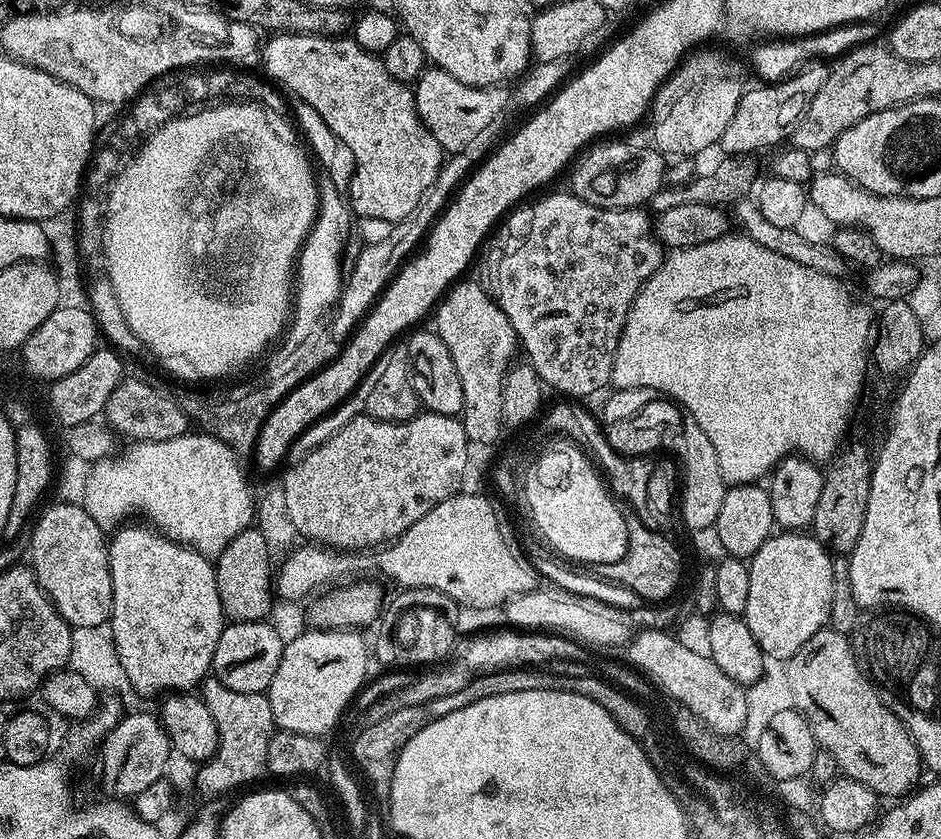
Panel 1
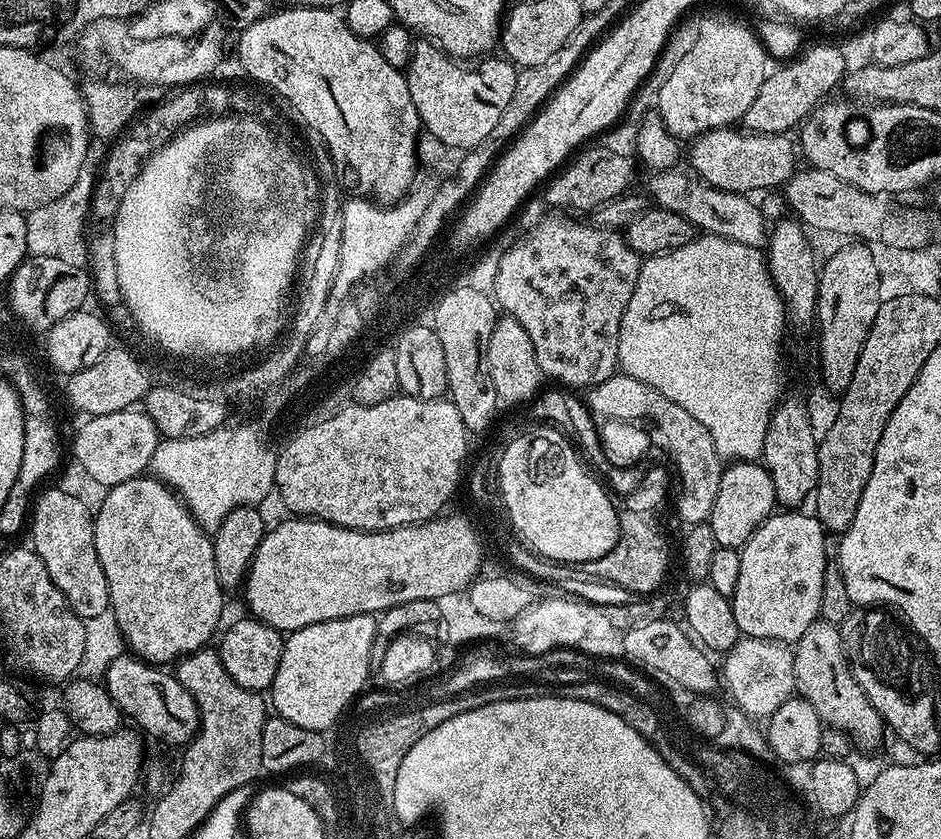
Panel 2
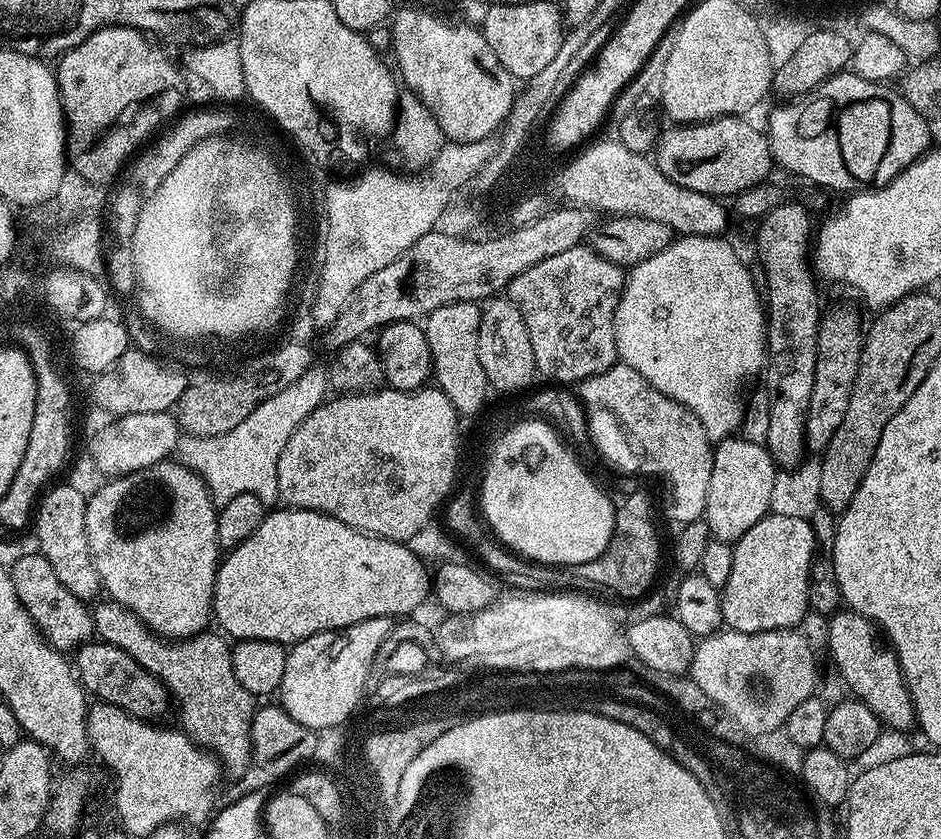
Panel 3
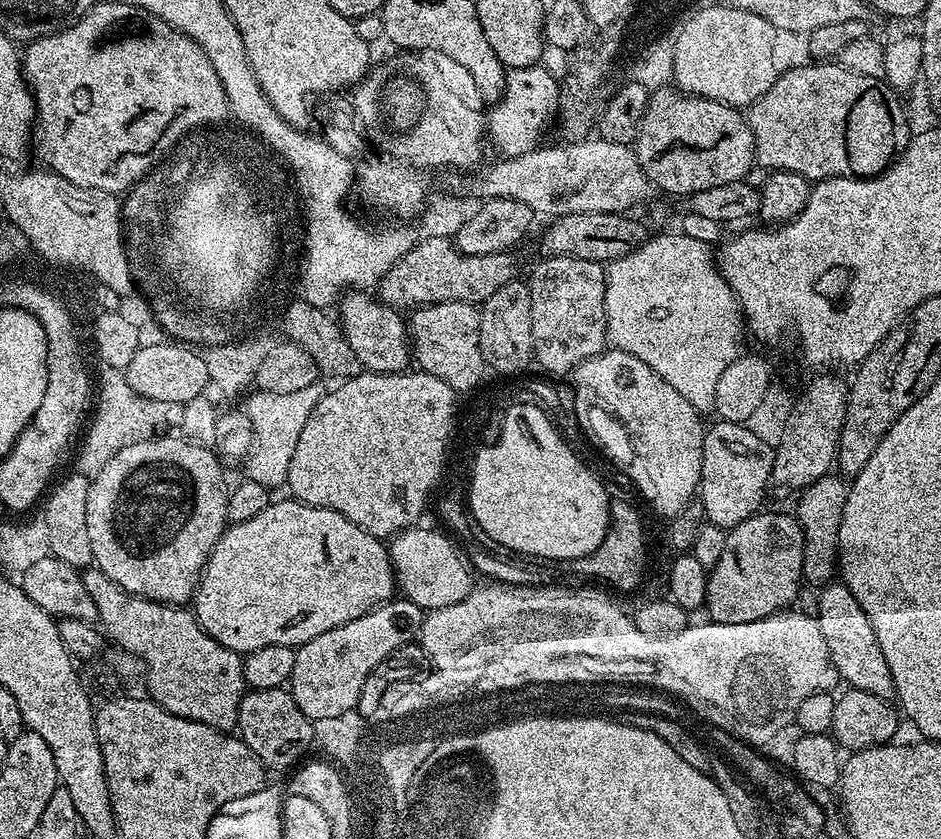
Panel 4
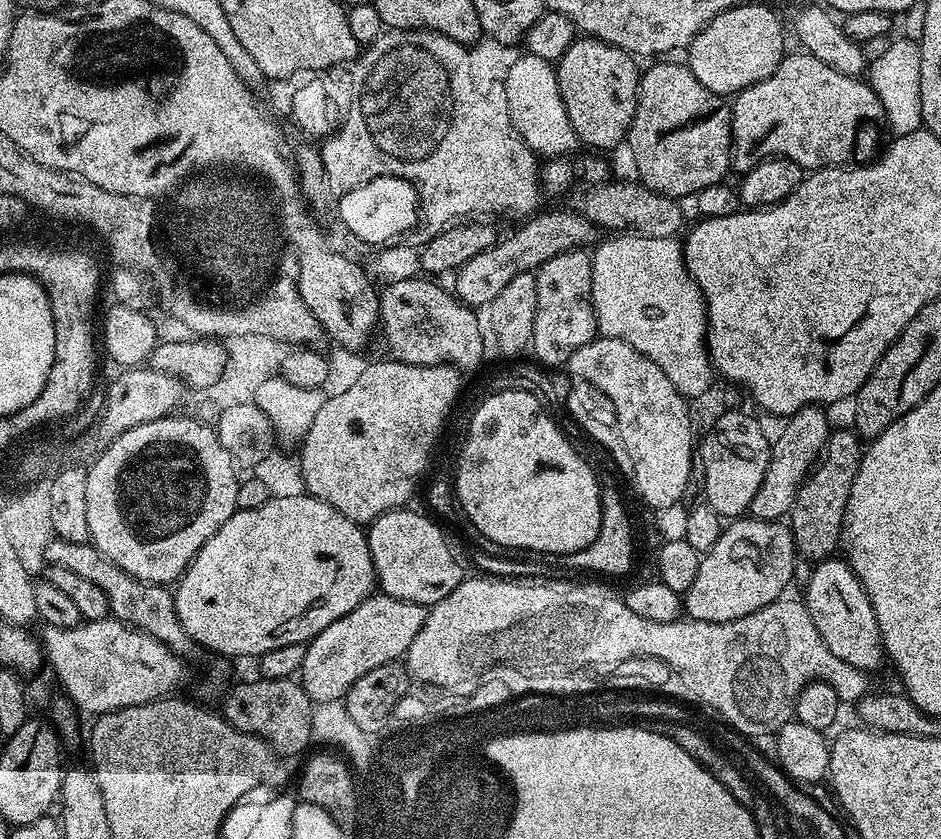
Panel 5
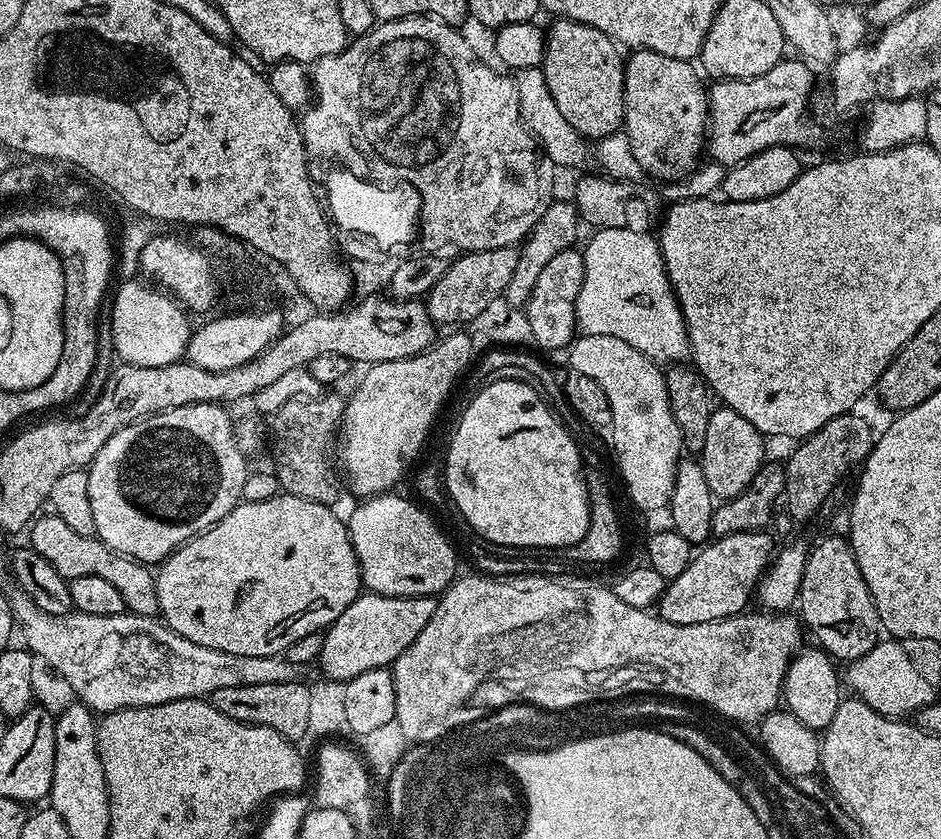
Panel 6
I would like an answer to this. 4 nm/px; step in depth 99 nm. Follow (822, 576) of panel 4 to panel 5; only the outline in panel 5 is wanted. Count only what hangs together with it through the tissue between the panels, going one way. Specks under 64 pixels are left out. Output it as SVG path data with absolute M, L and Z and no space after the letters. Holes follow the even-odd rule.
M851 427L840 428L828 437L828 446L824 449L817 465L808 473L808 477L802 482L798 490L798 498L794 498L794 506L790 513L790 527L792 537L796 543L796 551L811 562L830 560L837 555L844 535L844 515L846 514L846 502L850 498L850 486L854 486L854 478L858 474L860 457L862 455L861 437Z

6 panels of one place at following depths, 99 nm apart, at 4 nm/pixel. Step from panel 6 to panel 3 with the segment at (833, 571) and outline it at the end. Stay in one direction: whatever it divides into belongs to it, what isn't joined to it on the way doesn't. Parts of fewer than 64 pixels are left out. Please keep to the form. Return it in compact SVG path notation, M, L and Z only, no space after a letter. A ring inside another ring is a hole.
M837 611L828 622L827 651L832 651L833 662L852 691L849 693L870 706L885 729L893 728L896 732L904 732L916 724L916 711L908 685L900 673L900 659L887 647L879 648L874 641L868 640L868 628L870 629L869 620L857 612Z

